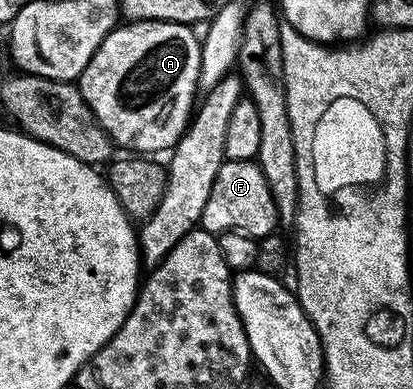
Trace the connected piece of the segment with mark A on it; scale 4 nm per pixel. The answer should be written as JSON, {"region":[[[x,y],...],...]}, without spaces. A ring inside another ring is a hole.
{"region":[[[164,21],[123,22],[104,37],[100,49],[88,61],[81,79],[77,80],[84,101],[92,109],[96,121],[119,148],[127,147],[130,153],[169,152],[178,144],[178,138],[190,126],[196,111],[194,94],[199,94],[198,78],[202,45],[193,30],[185,23],[165,23]]]}

